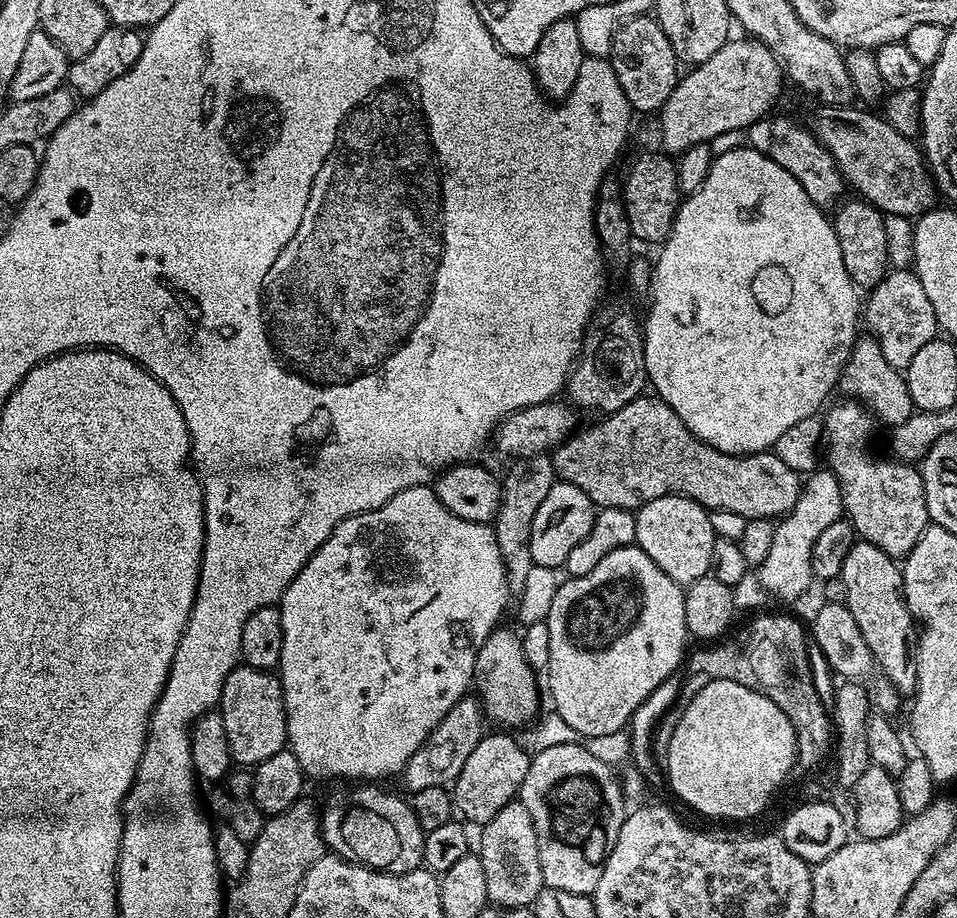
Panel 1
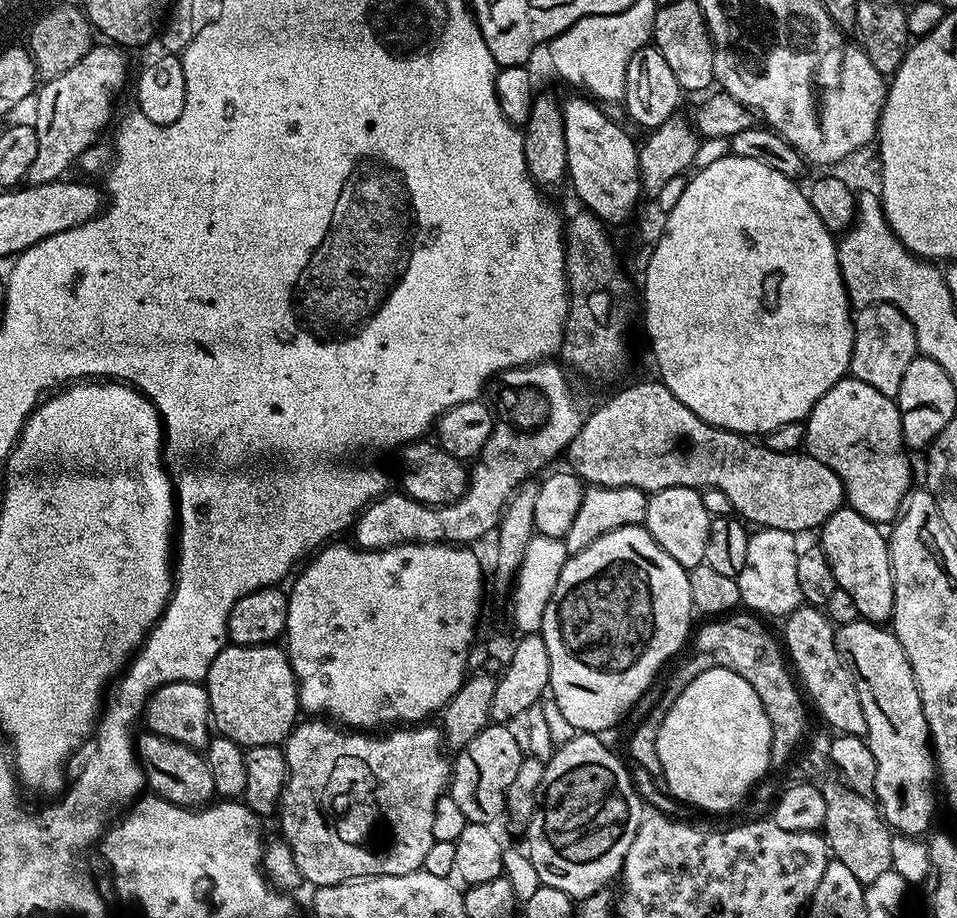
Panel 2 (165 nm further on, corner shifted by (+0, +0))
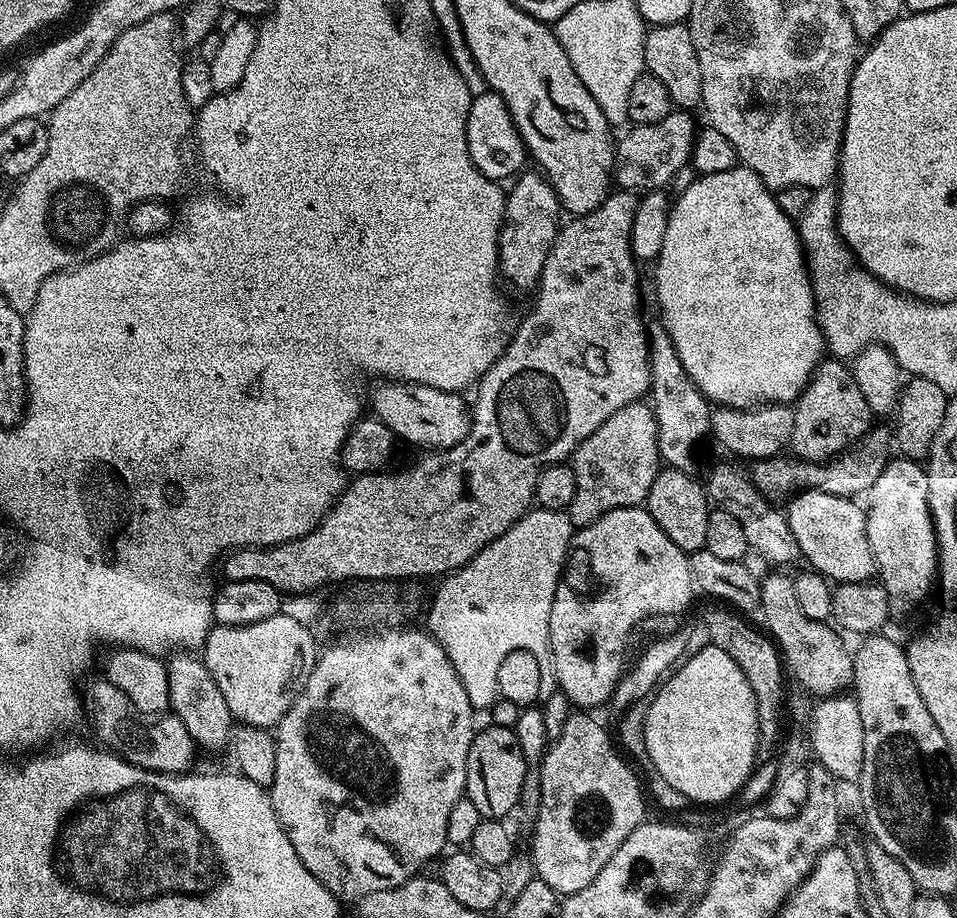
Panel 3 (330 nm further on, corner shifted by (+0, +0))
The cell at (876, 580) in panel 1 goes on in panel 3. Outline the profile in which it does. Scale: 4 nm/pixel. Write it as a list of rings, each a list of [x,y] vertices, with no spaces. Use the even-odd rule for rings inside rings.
[[[797,492],[786,504],[788,525],[794,534],[799,555],[809,560],[811,567],[821,576],[827,576],[829,581],[836,584],[854,582],[855,584],[869,583],[877,575],[876,559],[870,550],[870,538],[866,534],[866,512],[860,508],[855,499],[821,492]]]

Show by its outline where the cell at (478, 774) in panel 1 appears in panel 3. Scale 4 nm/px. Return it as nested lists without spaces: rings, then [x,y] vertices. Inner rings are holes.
[[[487,726],[475,733],[466,762],[466,799],[474,802],[478,814],[485,820],[504,820],[517,811],[522,778],[528,764],[519,746],[515,731],[510,728]]]

